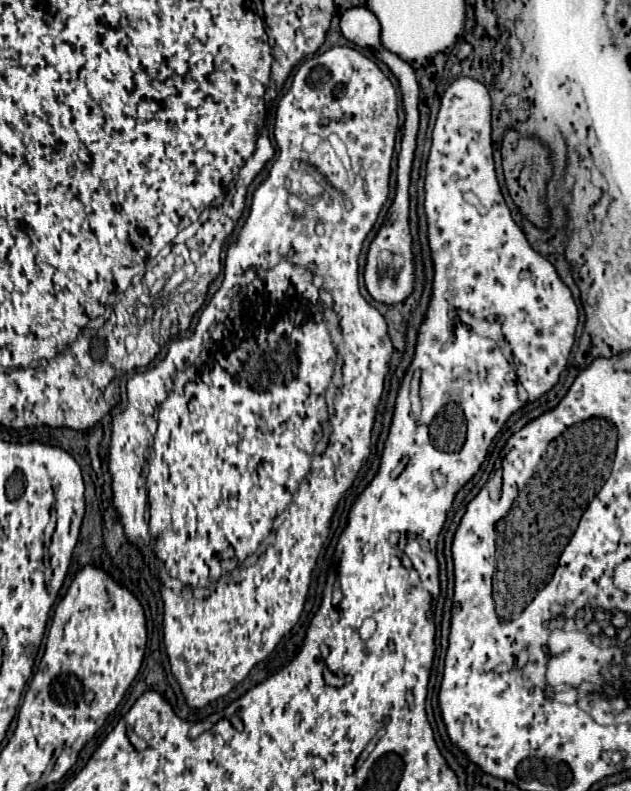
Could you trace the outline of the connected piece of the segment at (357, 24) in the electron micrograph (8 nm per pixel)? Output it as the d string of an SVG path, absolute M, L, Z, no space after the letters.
M351 7L343 13L341 33L359 47L363 47L363 43L381 43L379 19L365 7Z

